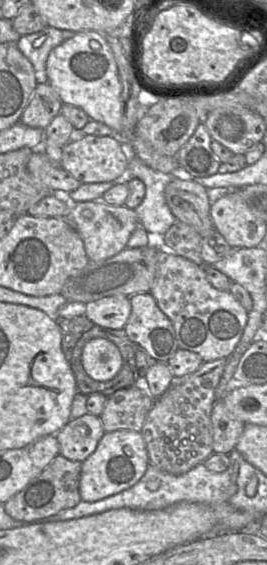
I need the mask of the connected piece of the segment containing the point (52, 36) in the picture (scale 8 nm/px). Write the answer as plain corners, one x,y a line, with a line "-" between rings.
46,26
41,31
20,36
16,44
32,63
37,83
48,83
46,61
50,51
75,34
70,30

